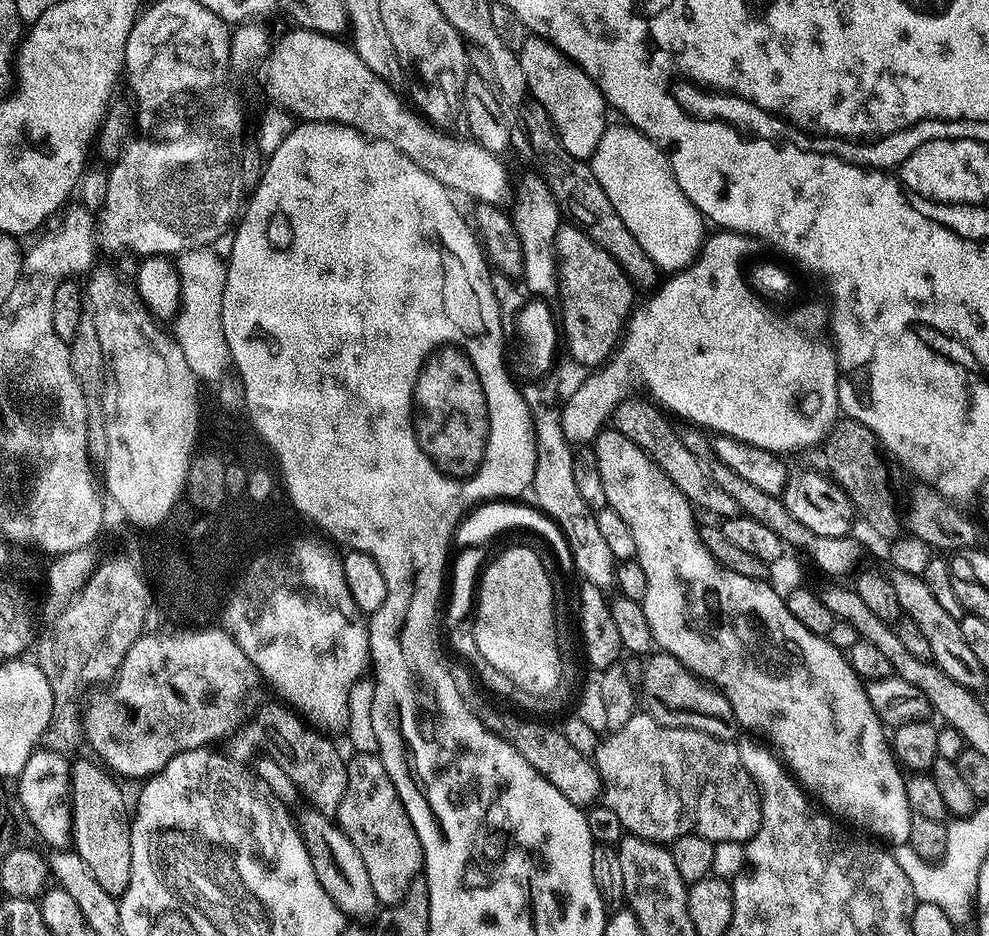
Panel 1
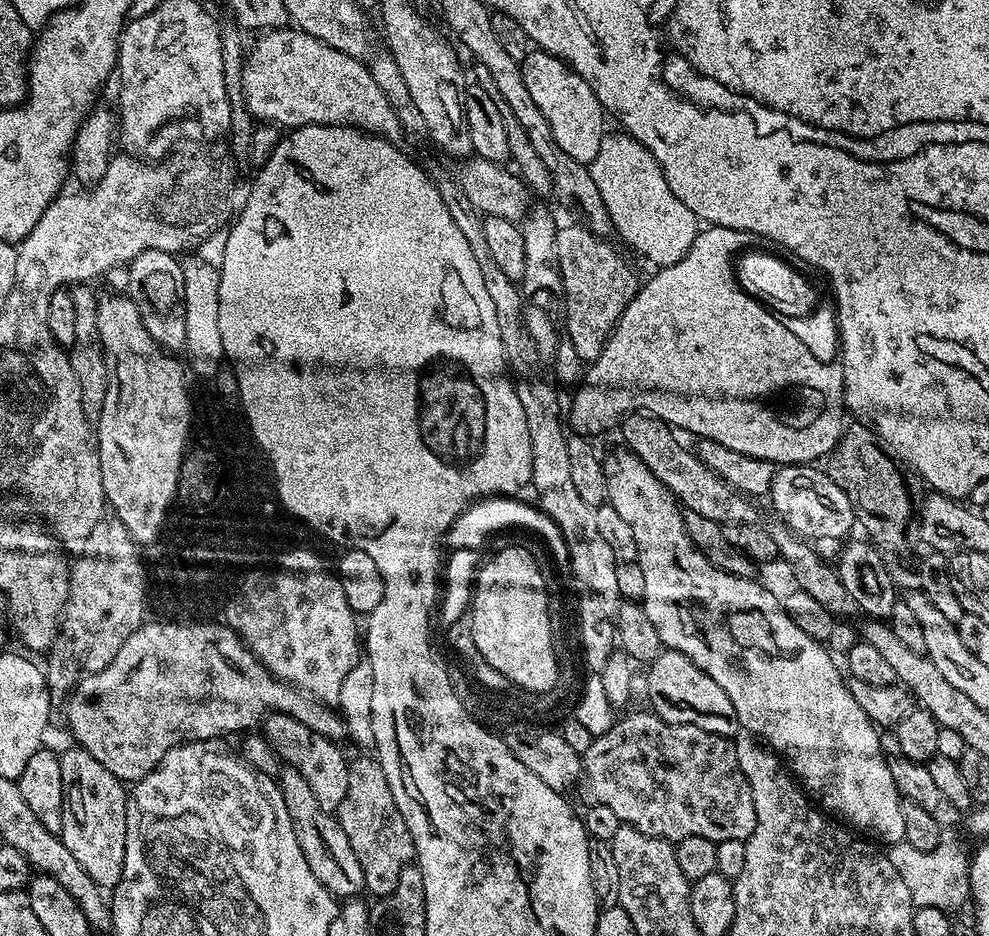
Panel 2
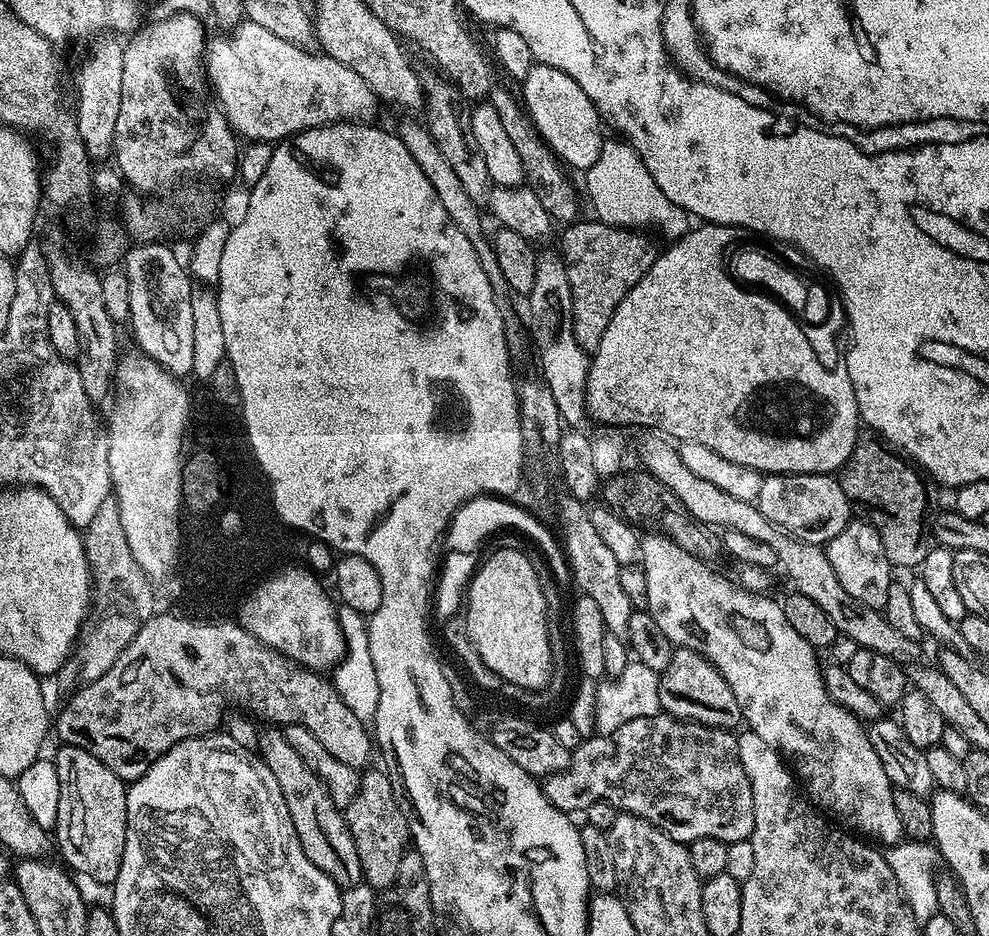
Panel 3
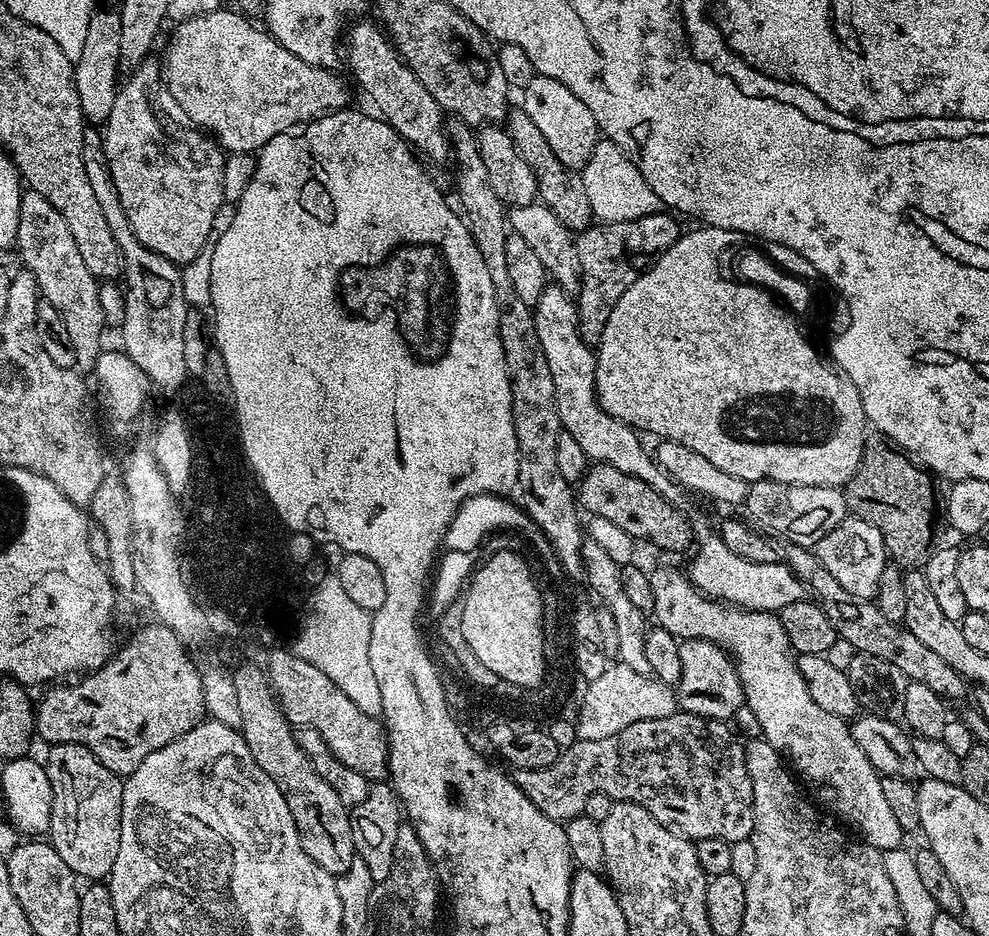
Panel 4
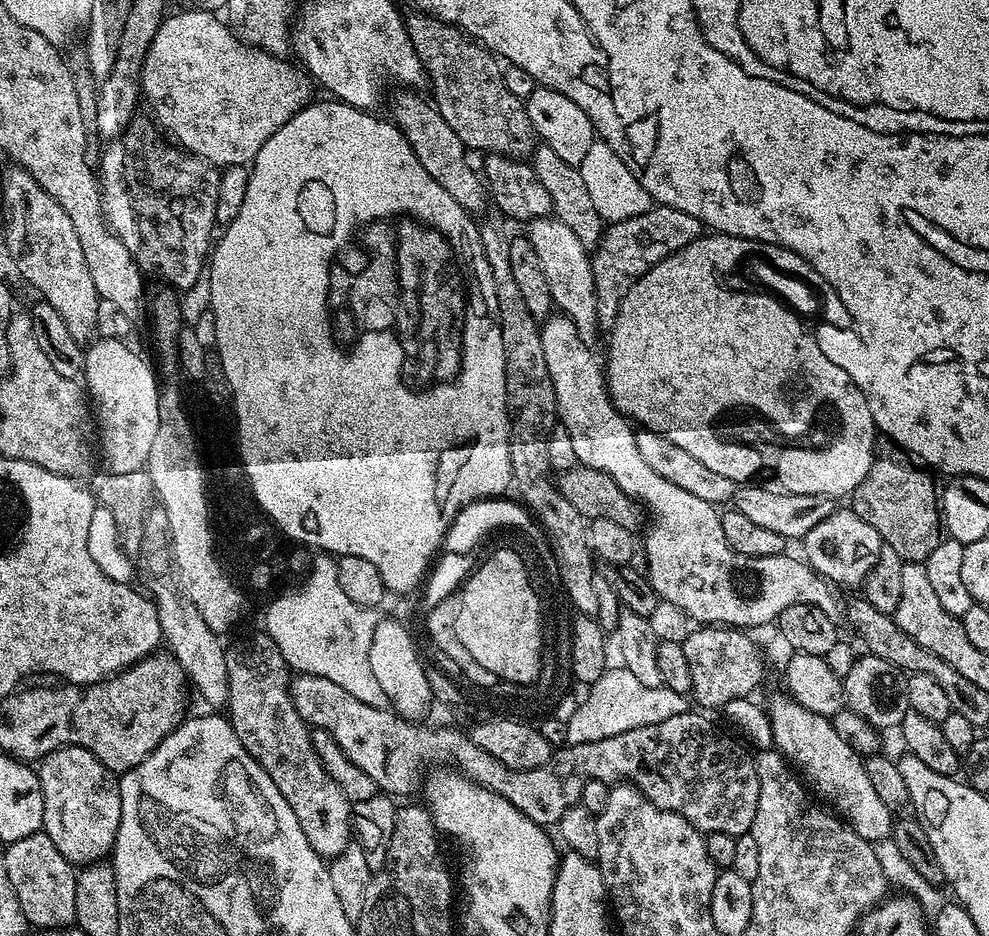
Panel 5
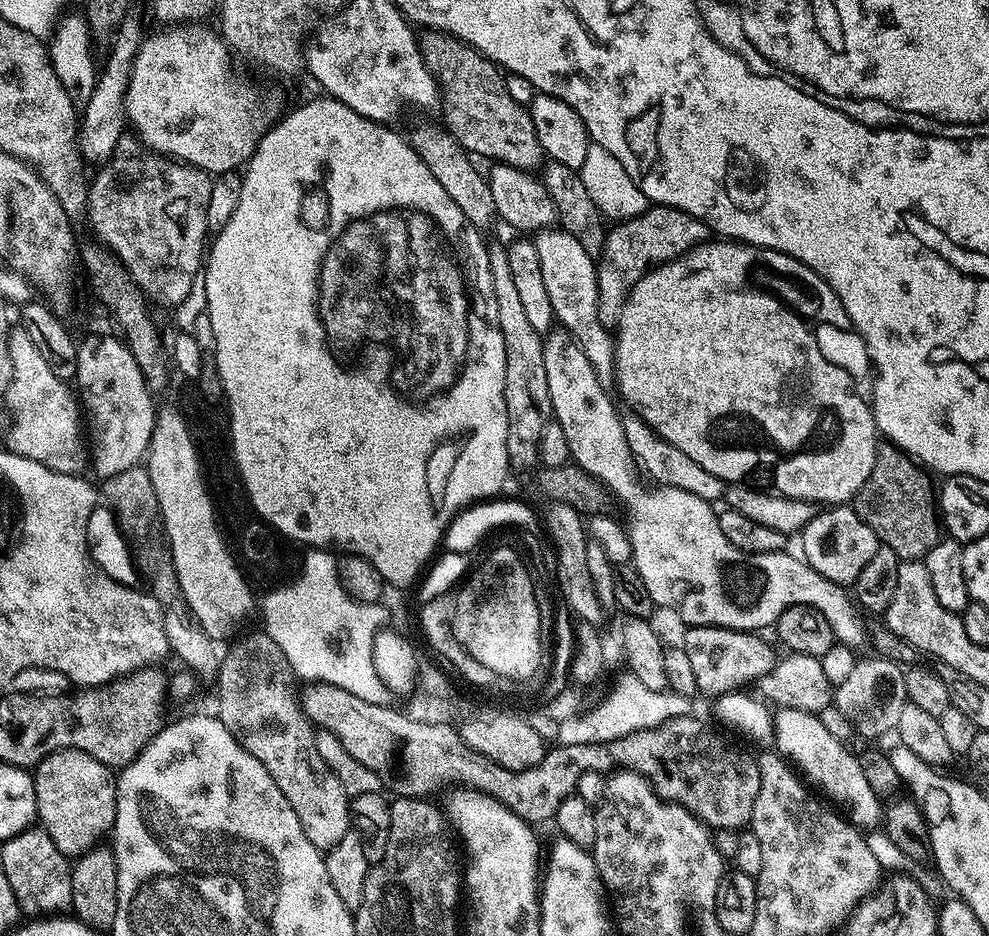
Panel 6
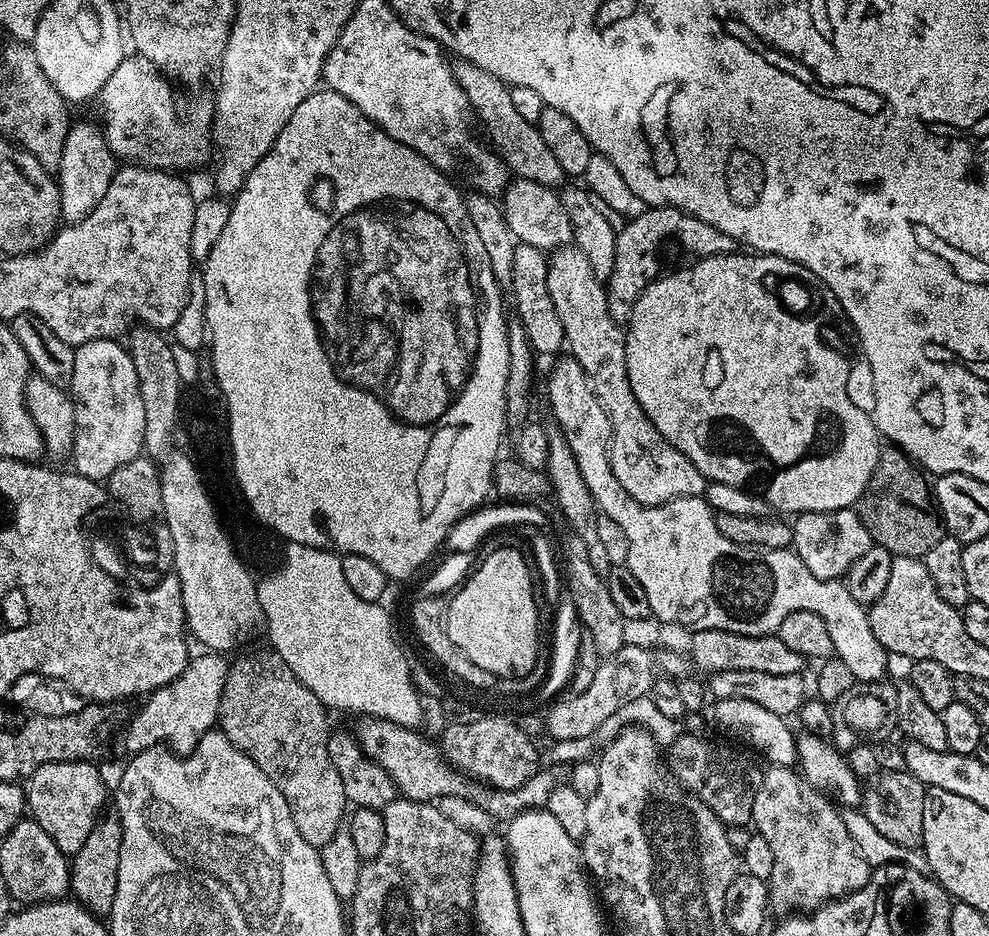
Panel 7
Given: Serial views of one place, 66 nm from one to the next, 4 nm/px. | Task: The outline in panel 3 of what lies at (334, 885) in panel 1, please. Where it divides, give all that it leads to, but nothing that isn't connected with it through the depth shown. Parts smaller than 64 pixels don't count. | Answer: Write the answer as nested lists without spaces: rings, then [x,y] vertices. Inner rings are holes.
[[[276,726],[265,728],[259,733],[258,755],[278,782],[290,812],[290,822],[294,822],[294,830],[306,858],[310,858],[310,862],[314,862],[314,866],[318,866],[318,870],[339,884],[341,889],[361,883],[358,850],[354,850],[354,838],[348,829],[345,813],[330,798],[318,774],[314,774],[314,770],[302,762],[302,754],[298,754],[298,750],[286,742],[283,731]]]

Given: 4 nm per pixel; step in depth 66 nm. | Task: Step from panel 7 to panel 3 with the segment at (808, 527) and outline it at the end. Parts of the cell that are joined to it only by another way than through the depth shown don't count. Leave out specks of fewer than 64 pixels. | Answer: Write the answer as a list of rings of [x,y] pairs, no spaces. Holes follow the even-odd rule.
[[[853,518],[842,530],[842,534],[834,534],[826,546],[830,566],[842,582],[846,589],[846,594],[862,606],[879,608],[886,606],[886,598],[890,598],[890,586],[894,583],[894,569],[890,561],[886,558],[886,550],[882,546],[882,538],[878,538],[878,530],[870,526],[863,518]]]

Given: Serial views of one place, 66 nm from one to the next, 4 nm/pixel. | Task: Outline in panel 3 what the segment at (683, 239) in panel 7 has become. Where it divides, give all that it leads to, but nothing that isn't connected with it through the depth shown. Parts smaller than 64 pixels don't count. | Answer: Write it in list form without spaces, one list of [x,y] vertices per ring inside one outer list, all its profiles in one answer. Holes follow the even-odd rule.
[[[595,218],[577,219],[563,229],[564,237],[560,240],[559,251],[568,268],[570,278],[570,290],[572,291],[572,329],[574,338],[578,338],[578,346],[582,350],[594,353],[600,348],[602,334],[606,334],[606,326],[610,326],[610,318],[614,310],[618,310],[618,302],[631,290],[636,283],[654,266],[658,255],[658,247],[652,240],[647,240],[647,235],[631,228],[616,228],[613,224],[601,224]]]

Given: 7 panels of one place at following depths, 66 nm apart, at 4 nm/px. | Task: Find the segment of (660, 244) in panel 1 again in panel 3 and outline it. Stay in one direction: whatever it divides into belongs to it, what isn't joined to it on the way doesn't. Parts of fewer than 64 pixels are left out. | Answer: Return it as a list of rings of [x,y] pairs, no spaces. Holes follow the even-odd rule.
[[[605,139],[602,150],[598,154],[598,162],[586,169],[588,176],[588,196],[592,199],[595,219],[601,224],[613,224],[616,228],[648,230],[644,228],[660,228],[664,236],[679,238],[689,231],[690,217],[683,212],[662,190],[658,190],[658,182],[646,170],[642,158],[623,139]]]

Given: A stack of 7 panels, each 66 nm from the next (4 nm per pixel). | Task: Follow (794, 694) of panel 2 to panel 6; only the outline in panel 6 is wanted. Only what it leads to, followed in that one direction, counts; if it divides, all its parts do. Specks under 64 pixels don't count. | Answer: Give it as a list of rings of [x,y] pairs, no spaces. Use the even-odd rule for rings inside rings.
[[[782,708],[775,713],[774,723],[776,726],[774,742],[777,747],[780,746],[779,755],[791,761],[798,769],[799,775],[813,789],[821,788],[829,796],[827,799],[851,823],[868,830],[875,829],[881,823],[881,797],[876,796],[874,790],[870,790],[866,778],[862,775],[857,753],[855,751],[852,753],[845,741],[834,738],[834,734],[830,734],[830,730],[822,726],[817,713]]]

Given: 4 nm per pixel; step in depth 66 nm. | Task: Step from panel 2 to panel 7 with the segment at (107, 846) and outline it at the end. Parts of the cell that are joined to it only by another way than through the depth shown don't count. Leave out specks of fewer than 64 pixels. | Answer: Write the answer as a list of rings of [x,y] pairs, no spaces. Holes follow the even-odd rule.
[[[81,759],[52,760],[49,764],[38,766],[34,774],[26,780],[26,808],[31,819],[36,820],[38,826],[42,826],[46,834],[50,834],[50,838],[54,838],[54,846],[58,846],[58,850],[62,850],[69,858],[75,856],[78,850],[82,850],[90,830],[94,830],[97,820],[105,811],[104,780],[94,765],[95,763]]]

